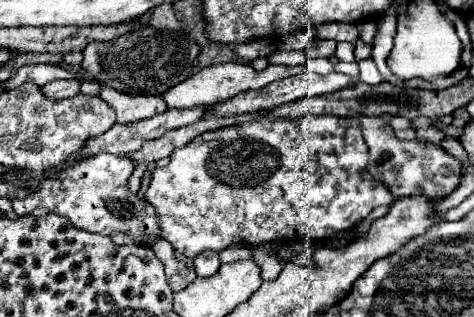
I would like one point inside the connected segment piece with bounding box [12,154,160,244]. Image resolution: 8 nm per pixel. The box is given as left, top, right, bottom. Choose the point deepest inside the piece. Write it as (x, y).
(92, 194)

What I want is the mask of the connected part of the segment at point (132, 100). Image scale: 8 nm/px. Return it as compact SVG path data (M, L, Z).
M106 84L100 90L100 98L106 100L116 110L120 124L134 124L168 110L162 96L146 96L146 94L132 96L132 94L124 94L114 88L108 88Z

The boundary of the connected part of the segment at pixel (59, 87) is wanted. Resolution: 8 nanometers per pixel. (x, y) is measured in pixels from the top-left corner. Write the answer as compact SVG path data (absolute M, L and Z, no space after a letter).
M54 80L42 86L42 92L46 92L48 98L70 98L80 94L80 80Z

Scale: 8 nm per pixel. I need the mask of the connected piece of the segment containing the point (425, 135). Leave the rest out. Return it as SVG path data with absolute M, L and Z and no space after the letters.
M428 126L428 128L416 128L414 132L416 132L416 140L428 142L428 144L438 144L438 146L442 146L442 142L444 142L444 138L446 138L446 134L440 132L440 130L434 128L434 126Z

